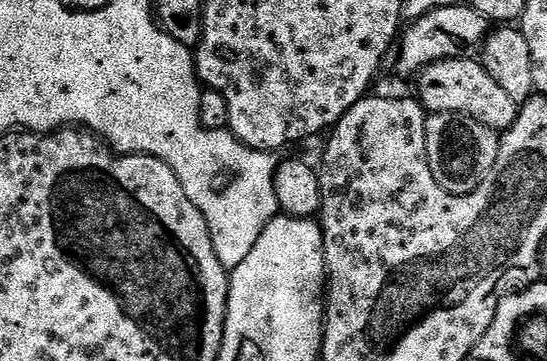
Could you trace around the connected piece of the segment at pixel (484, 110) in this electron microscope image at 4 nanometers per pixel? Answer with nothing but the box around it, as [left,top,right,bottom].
[417,58,520,133]

